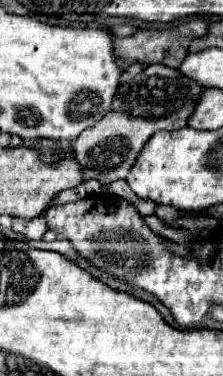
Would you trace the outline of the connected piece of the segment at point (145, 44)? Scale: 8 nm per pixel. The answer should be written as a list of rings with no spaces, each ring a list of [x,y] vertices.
[[[189,20],[187,24],[181,24],[177,28],[167,28],[167,30],[139,30],[129,38],[115,38],[115,52],[123,66],[129,66],[133,62],[141,62],[141,64],[159,62],[159,64],[167,64],[175,68],[189,54],[191,40],[201,38],[205,32],[207,32],[205,20]]]

